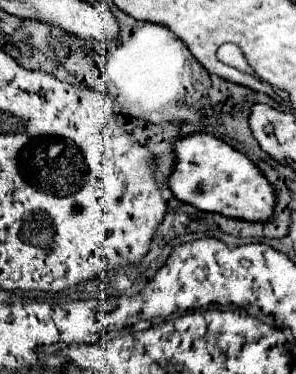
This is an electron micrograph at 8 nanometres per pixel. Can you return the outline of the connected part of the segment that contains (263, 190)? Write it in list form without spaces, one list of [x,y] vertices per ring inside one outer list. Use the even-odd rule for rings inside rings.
[[[207,132],[189,134],[173,142],[175,164],[167,180],[173,196],[205,212],[219,212],[229,218],[265,222],[271,220],[275,192],[259,168],[241,152]]]

